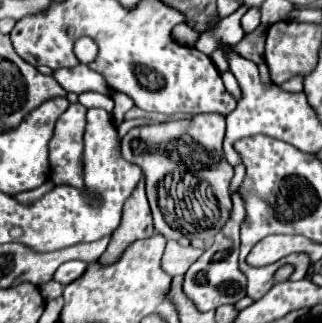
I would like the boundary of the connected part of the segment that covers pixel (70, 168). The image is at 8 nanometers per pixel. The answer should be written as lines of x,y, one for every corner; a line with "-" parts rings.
70,104
58,118
54,136
50,140
50,166
54,184
82,186
82,134
86,126
86,108
82,104

